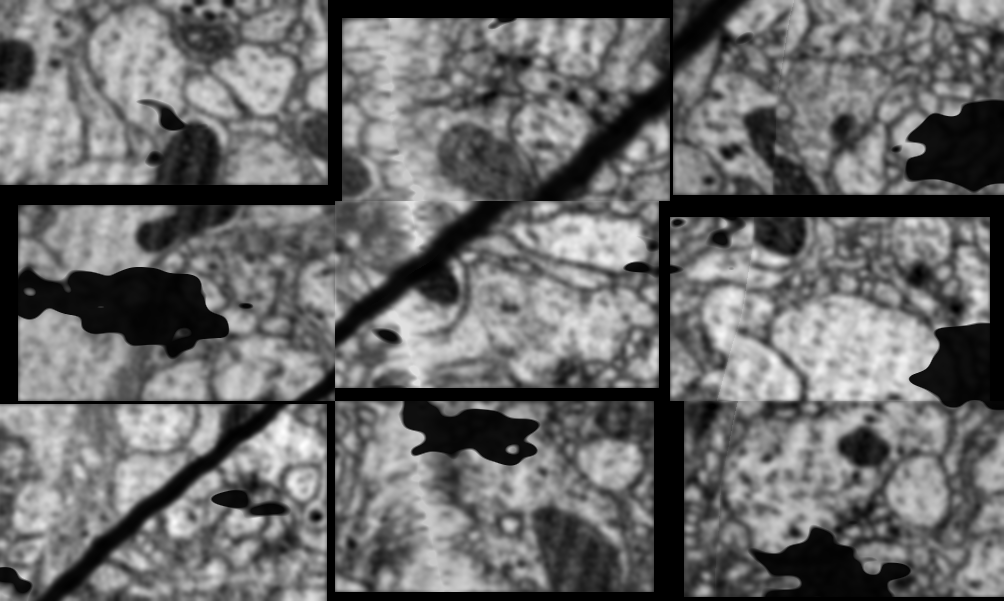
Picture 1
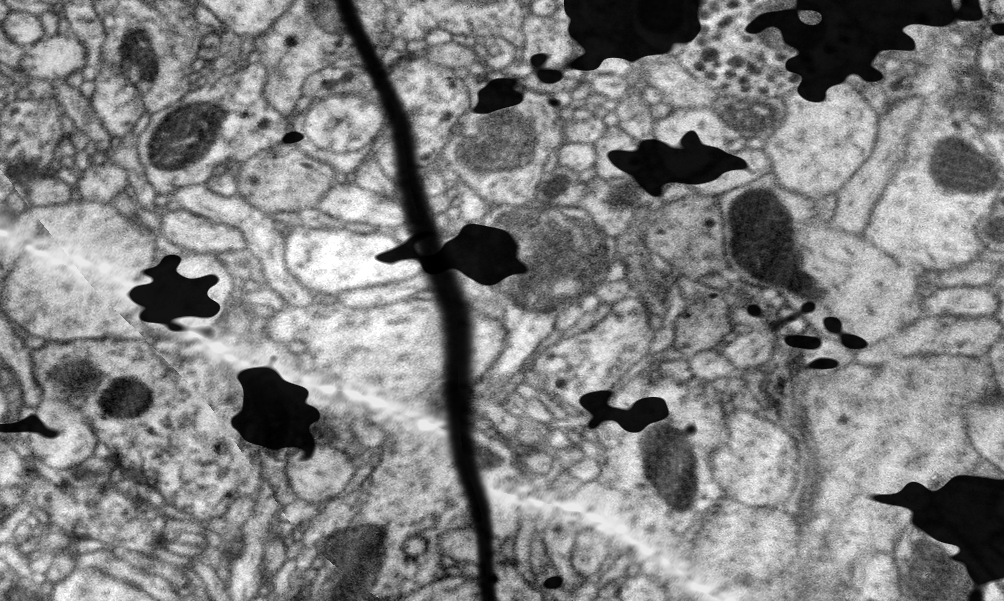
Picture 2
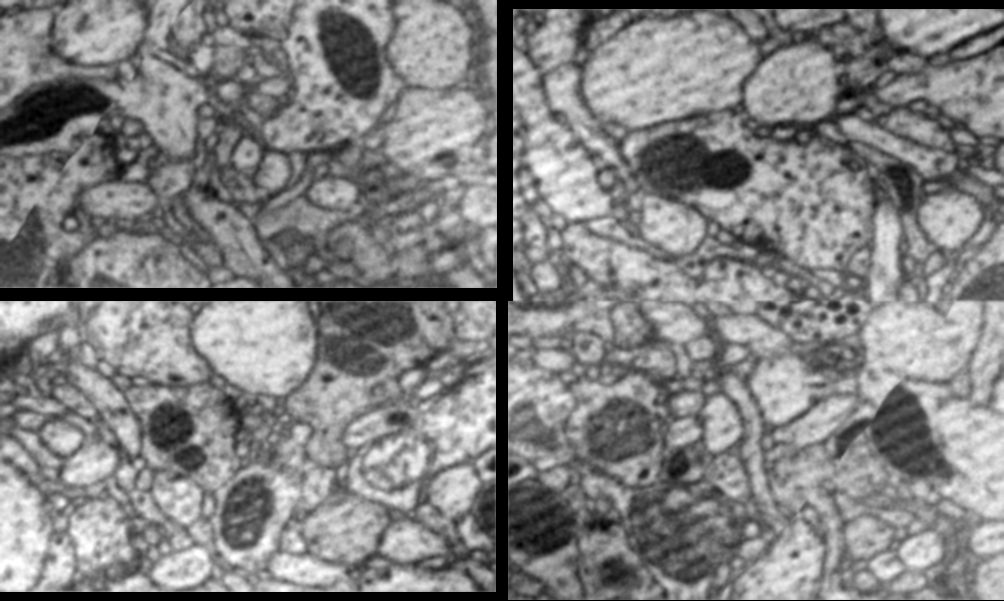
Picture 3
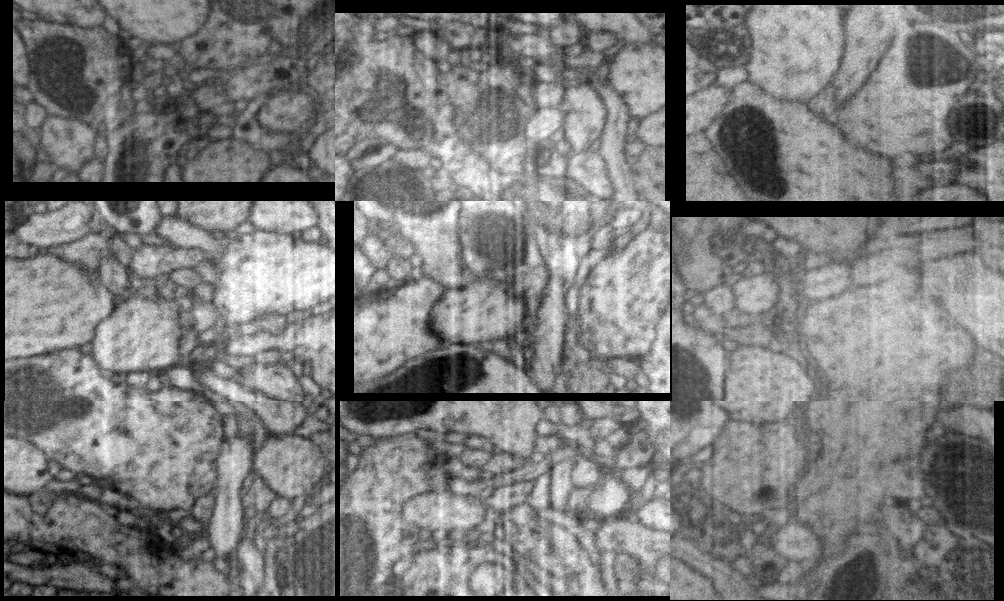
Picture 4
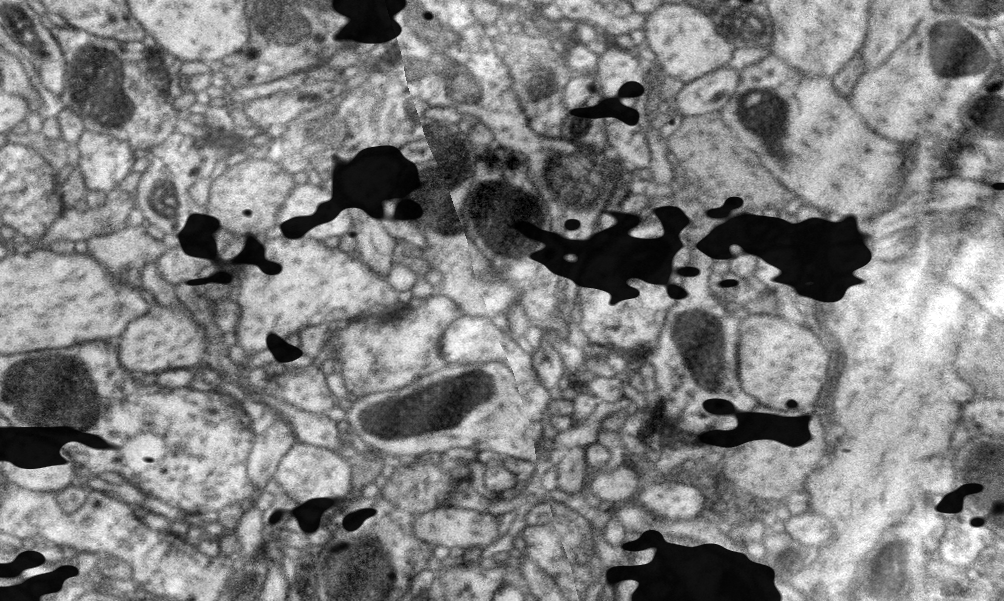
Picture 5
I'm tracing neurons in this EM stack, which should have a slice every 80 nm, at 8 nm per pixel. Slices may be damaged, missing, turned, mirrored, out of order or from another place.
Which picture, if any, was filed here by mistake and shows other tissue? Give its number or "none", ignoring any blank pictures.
none

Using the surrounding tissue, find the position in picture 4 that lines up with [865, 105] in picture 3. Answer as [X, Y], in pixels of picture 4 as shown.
[220, 353]

